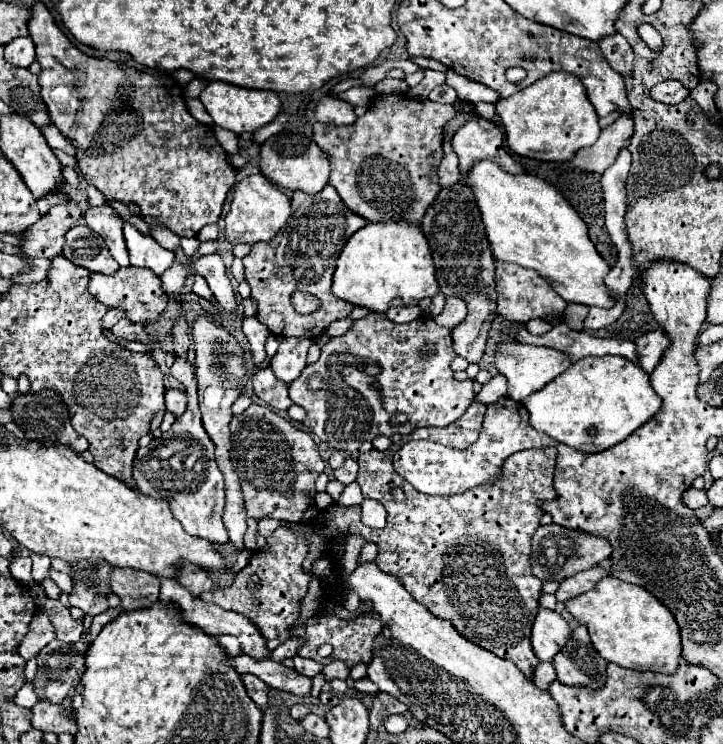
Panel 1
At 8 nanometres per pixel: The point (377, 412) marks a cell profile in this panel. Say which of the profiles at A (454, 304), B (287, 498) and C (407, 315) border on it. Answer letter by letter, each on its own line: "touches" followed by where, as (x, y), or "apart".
A: touches (439, 325)
B: touches (315, 438)
C: touches (398, 322)

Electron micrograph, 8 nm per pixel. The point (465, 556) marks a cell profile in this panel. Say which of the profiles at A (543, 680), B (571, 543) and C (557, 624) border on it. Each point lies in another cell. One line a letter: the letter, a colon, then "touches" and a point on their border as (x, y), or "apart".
A: touches (534, 669)
B: touches (530, 556)
C: touches (530, 636)

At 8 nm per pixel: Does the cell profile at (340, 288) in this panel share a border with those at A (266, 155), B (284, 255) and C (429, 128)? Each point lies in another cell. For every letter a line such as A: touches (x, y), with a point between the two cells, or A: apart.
A: apart
B: touches (336, 264)
C: touches (396, 220)

